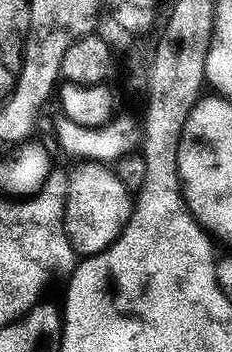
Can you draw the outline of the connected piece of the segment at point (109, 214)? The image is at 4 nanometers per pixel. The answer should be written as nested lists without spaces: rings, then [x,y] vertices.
[[[79,162],[76,168],[67,176],[67,215],[65,217],[65,231],[72,248],[80,257],[96,256],[104,252],[119,235],[123,233],[123,227],[129,222],[133,207],[132,193],[127,193],[127,188],[110,172],[110,167],[99,162]]]

